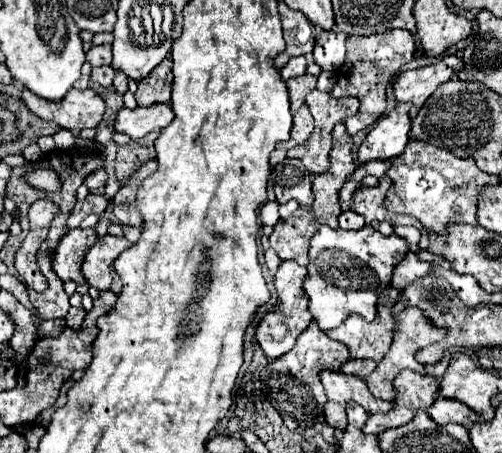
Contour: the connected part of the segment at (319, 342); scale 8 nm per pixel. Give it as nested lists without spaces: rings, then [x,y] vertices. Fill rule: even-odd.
[[[312,322],[298,338],[296,348],[286,352],[282,358],[276,358],[264,366],[260,372],[260,382],[262,382],[262,394],[266,400],[280,412],[284,418],[284,424],[290,430],[302,430],[308,428],[316,422],[318,416],[324,414],[324,390],[318,378],[320,370],[340,370],[340,366],[348,360],[348,350],[342,342],[332,340],[326,332],[318,328],[316,322]],[[274,390],[284,390],[284,392],[274,392]],[[278,398],[278,400],[276,400]]]

